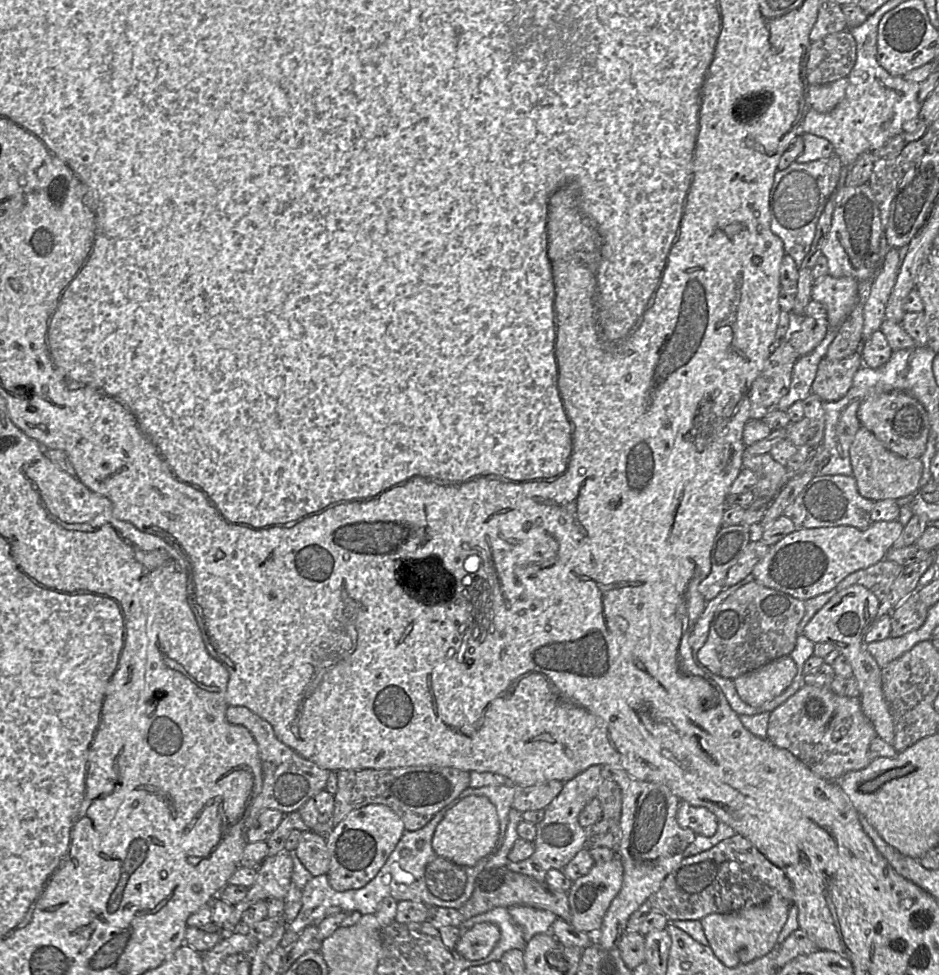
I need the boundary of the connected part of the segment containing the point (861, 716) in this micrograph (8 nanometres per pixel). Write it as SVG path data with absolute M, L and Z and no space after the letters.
M803 685L783 704L770 712L767 735L773 745L788 750L813 773L825 780L866 768L871 762L869 747L877 733L861 709L859 697L836 695L828 685Z

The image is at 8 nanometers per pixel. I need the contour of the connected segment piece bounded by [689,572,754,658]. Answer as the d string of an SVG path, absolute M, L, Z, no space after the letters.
M752 572L738 583L724 588L716 597L706 602L705 609L697 619L693 631L689 637L689 644L692 648L693 656L699 651L707 640L710 623L718 606L738 588L754 580Z

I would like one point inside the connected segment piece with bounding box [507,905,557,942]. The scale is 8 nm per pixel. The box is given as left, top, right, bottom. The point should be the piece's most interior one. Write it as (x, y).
(532, 921)

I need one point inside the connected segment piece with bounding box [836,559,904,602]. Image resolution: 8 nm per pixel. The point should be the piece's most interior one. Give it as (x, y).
(878, 578)

